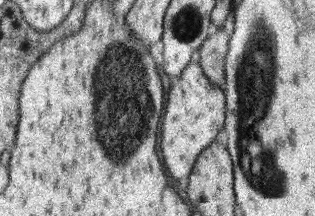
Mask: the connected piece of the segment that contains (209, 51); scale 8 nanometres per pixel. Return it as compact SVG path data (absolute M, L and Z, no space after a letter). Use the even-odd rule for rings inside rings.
M223 27L213 30L196 57L196 60L203 65L209 81L213 81L213 85L224 90L226 89L226 57L229 53L231 37L232 35L229 35Z

